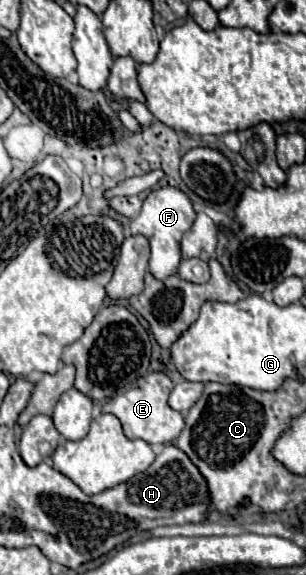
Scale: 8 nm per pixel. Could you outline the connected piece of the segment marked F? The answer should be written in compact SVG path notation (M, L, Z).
M155 188L143 202L141 214L131 222L131 234L141 234L151 244L151 258L149 258L149 272L157 280L165 280L167 276L177 274L181 264L181 248L179 242L183 234L195 222L195 210L191 200L177 188Z

